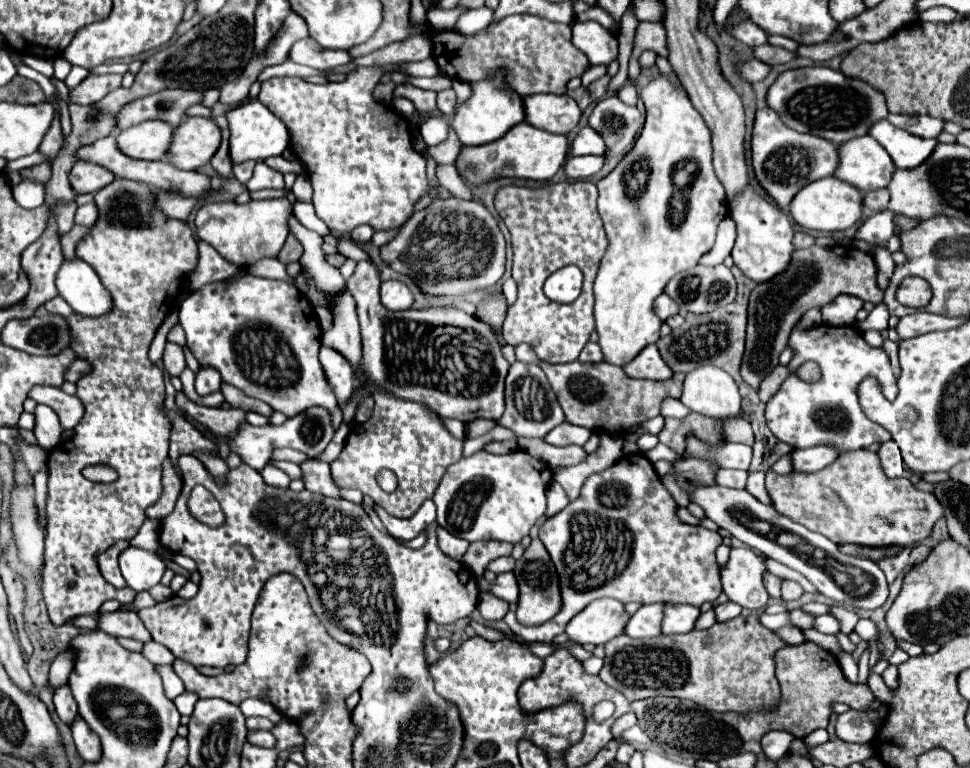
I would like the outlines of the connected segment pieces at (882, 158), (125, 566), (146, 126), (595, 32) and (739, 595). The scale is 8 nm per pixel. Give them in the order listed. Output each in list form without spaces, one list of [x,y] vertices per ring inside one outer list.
[[[859,136],[839,146],[839,164],[835,178],[861,188],[861,192],[887,188],[895,164],[887,150],[871,136]]]
[[[127,548],[119,556],[119,568],[127,586],[133,588],[135,592],[143,592],[159,584],[165,564],[157,558],[157,552]]]
[[[161,120],[143,122],[117,134],[117,146],[137,160],[161,160],[169,148],[173,126]]]
[[[595,20],[573,24],[573,44],[587,54],[591,64],[609,64],[617,58],[617,38]]]
[[[731,548],[729,560],[721,566],[721,586],[727,598],[745,610],[763,610],[769,594],[763,586],[765,564],[751,548]]]

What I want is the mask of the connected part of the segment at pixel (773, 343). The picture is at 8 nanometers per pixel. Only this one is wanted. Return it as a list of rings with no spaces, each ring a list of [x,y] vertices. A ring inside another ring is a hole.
[[[811,246],[807,250],[795,250],[787,272],[781,272],[775,280],[767,280],[767,284],[757,284],[749,296],[747,348],[741,364],[743,380],[757,390],[759,382],[779,364],[779,354],[787,348],[789,334],[803,312],[813,306],[821,308],[839,294],[851,294],[873,304],[883,300],[883,290],[877,286],[877,266],[873,256],[853,246]]]

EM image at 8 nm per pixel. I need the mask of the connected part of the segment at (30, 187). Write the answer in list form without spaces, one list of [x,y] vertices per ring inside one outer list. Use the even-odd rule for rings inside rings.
[[[23,180],[21,184],[13,186],[13,198],[21,208],[37,208],[43,204],[43,194],[45,188],[39,182],[31,182],[31,180]]]

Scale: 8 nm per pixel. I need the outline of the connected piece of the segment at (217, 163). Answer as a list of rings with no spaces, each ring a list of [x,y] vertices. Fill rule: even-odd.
[[[223,128],[221,134],[223,134],[221,146],[219,146],[219,150],[215,152],[215,156],[211,158],[211,166],[213,166],[223,178],[231,178],[231,176],[233,176],[233,174],[231,174],[233,164],[231,164],[231,160],[229,160],[229,130]]]

